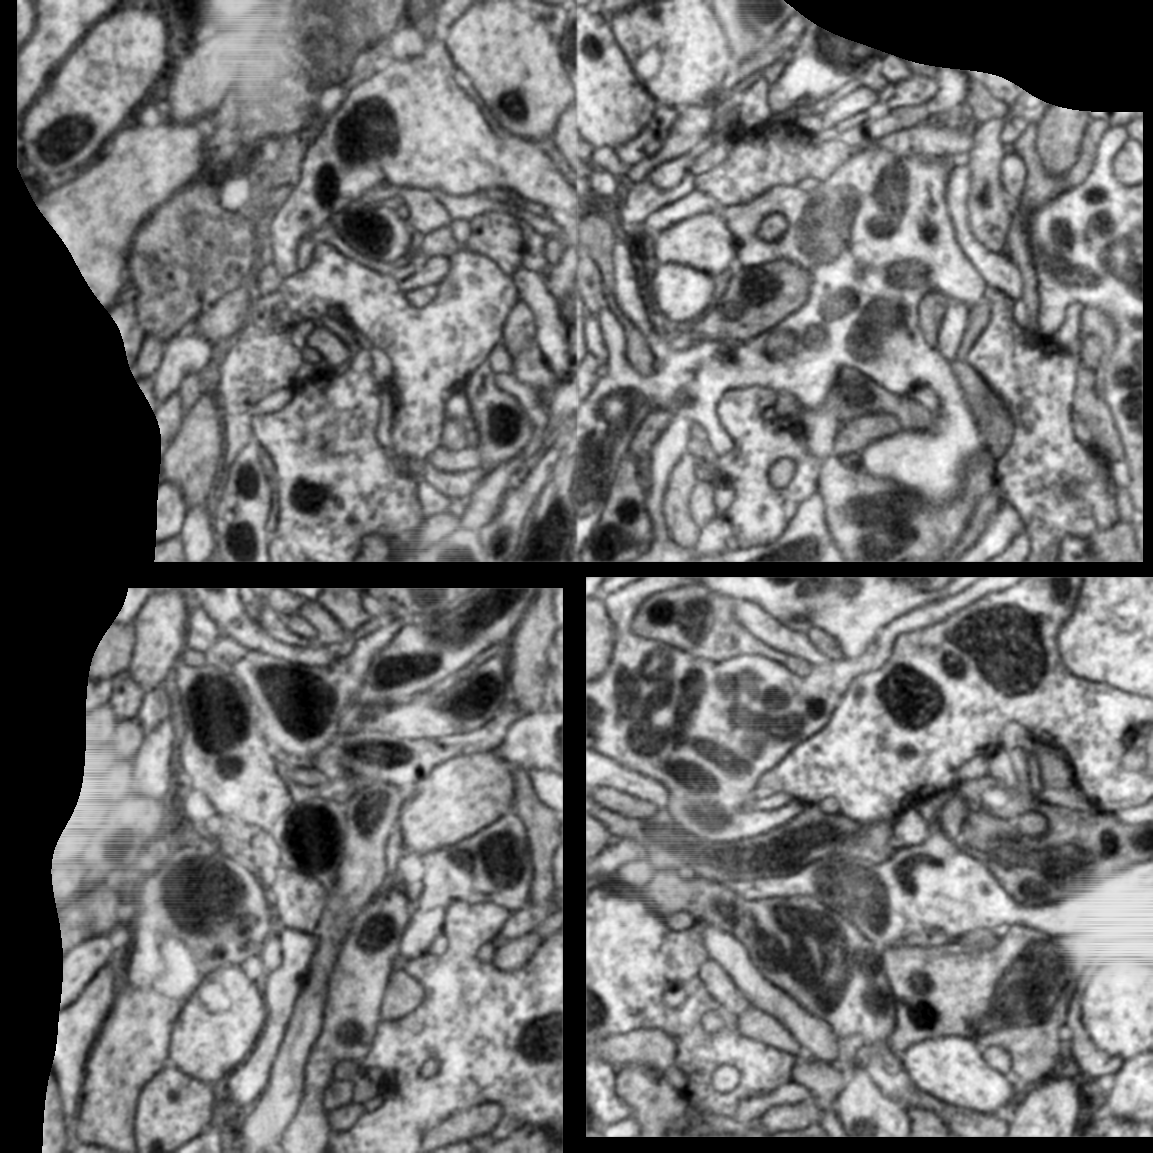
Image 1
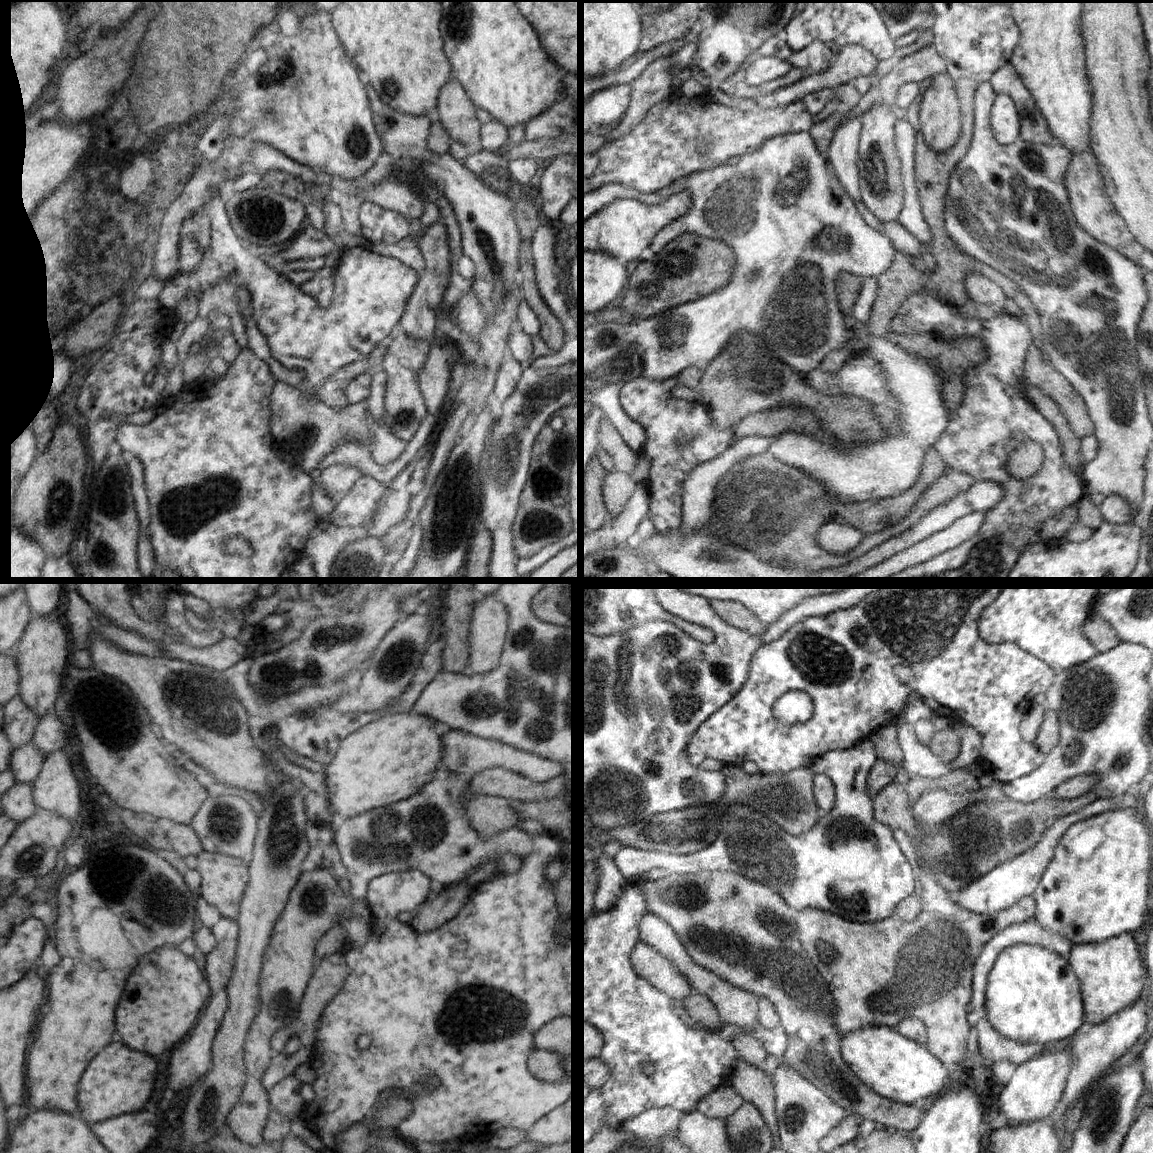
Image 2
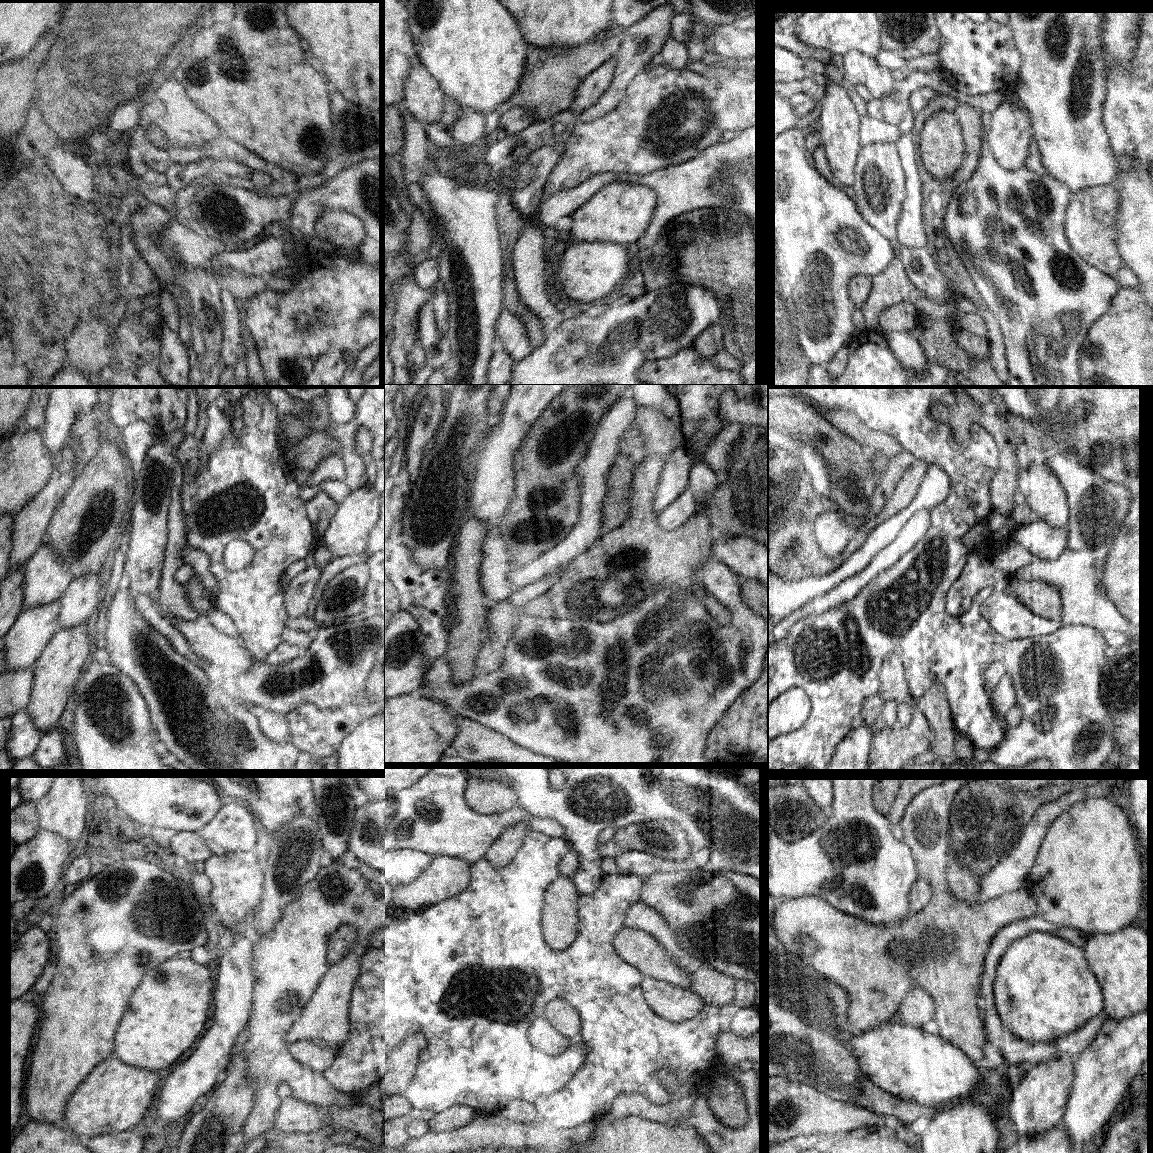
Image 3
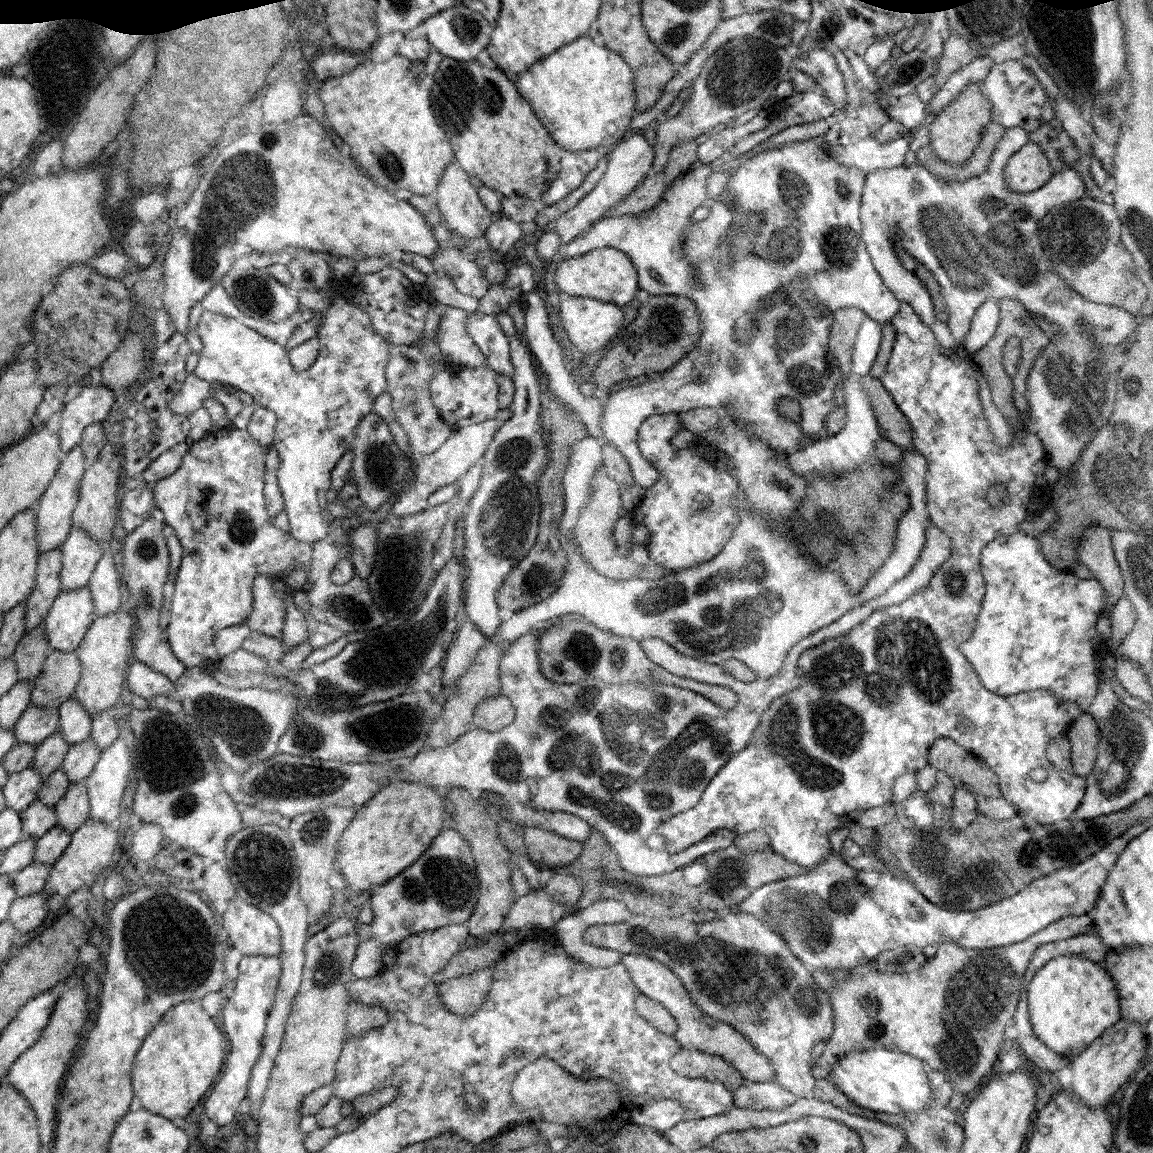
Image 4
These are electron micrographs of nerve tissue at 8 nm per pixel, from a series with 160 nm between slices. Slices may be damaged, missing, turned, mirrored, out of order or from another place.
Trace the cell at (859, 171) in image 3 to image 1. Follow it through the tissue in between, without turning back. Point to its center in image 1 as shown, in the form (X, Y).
(989, 217)

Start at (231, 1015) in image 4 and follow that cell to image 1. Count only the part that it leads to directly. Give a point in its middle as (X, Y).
(284, 985)

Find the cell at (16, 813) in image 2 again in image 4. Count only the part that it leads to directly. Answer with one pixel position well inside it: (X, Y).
(74, 810)

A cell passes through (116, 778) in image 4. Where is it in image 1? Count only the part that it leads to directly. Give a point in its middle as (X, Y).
(150, 768)

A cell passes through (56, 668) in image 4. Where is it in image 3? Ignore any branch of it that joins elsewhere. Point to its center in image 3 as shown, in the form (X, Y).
(9, 693)

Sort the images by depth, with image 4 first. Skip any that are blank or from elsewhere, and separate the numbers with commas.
4, 1, 2, 3

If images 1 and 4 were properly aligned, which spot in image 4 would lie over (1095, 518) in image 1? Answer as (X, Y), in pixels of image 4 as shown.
(1019, 527)

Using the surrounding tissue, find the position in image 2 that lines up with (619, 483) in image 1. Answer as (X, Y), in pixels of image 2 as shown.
(537, 467)

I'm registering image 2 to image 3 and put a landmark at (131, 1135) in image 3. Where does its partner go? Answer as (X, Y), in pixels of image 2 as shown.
(133, 1117)

